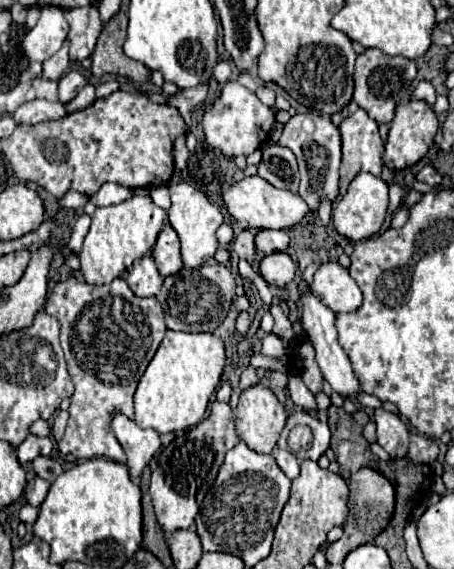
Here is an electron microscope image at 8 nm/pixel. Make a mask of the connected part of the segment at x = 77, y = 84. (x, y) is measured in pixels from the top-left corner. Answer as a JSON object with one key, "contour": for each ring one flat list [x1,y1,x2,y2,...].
{"contour":[[69,71,59,81,59,101,65,105,69,103,83,87,87,85,87,79,79,71]]}

